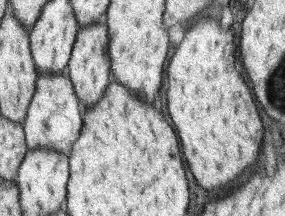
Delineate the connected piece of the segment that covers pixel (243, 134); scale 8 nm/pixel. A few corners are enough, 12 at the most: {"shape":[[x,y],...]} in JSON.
{"shape":[[197,18],[169,59],[170,120],[209,194],[264,138],[234,31]]}

